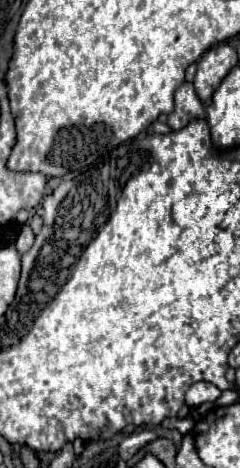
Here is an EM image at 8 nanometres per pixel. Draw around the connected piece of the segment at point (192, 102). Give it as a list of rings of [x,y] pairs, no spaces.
[[[182,83],[178,87],[178,91],[174,95],[174,103],[176,103],[176,109],[168,115],[168,125],[174,131],[186,127],[192,119],[206,119],[204,105],[198,99],[192,83]]]

